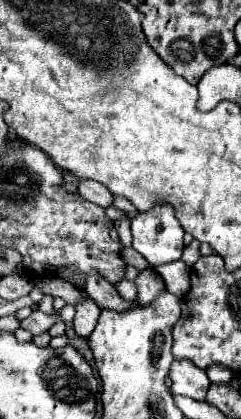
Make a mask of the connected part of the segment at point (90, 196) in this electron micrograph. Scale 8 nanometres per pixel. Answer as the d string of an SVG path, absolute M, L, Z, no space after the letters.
M56 166L56 170L62 174L64 180L74 180L74 182L76 182L78 194L80 194L82 198L86 198L86 200L90 200L90 202L94 202L94 204L98 204L98 206L102 206L102 208L108 208L108 206L112 204L112 194L110 194L110 190L108 190L106 186L102 186L100 182L96 182L96 180L86 180L86 178L78 178L78 176L74 176L72 172L68 172L68 170L60 168L60 166Z

